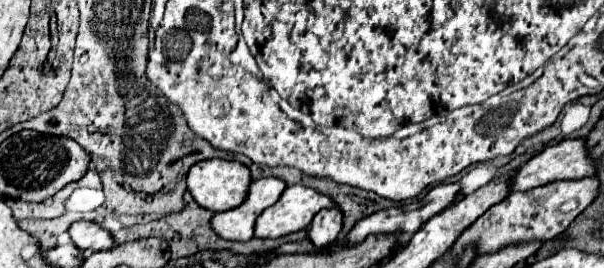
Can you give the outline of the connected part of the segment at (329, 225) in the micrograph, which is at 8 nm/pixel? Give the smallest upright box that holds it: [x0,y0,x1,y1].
[307,208,341,248]

